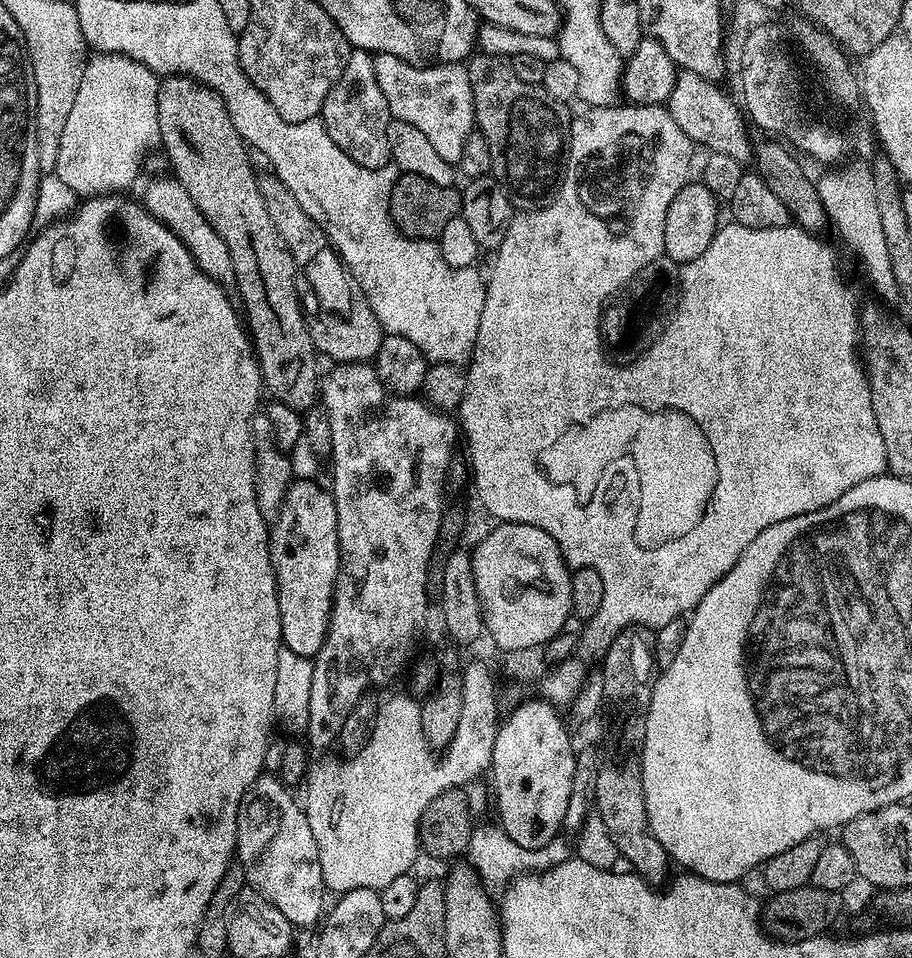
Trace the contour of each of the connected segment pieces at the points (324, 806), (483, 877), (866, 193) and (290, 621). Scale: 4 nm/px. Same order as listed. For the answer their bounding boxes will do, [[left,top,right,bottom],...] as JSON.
[[302,695,439,894],[466,823,574,890],[815,160,896,297],[268,479,340,658]]

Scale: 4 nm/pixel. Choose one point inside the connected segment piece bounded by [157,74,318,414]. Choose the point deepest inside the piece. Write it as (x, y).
(209, 158)

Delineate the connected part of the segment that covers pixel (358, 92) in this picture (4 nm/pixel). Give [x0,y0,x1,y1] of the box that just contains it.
[320,50,392,168]

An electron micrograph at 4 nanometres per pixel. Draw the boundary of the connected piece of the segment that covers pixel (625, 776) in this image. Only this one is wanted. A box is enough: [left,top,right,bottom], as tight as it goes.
[594,764,670,886]

